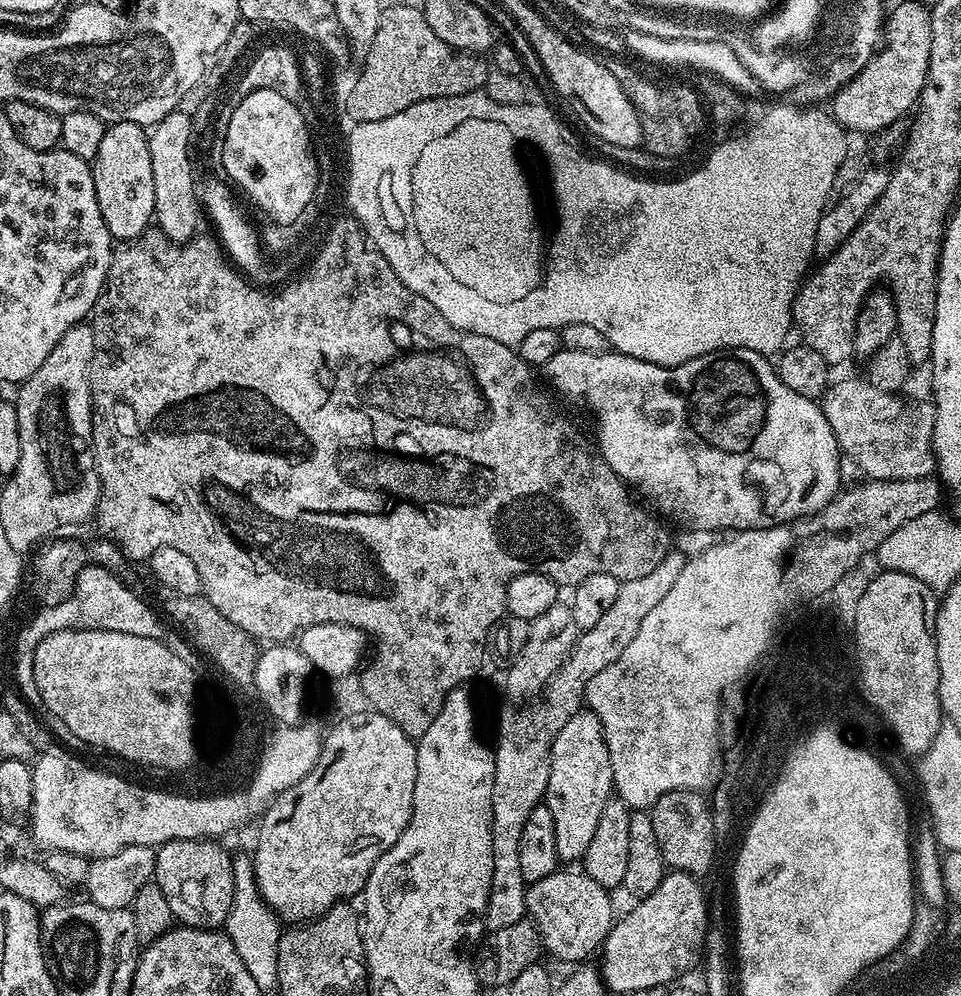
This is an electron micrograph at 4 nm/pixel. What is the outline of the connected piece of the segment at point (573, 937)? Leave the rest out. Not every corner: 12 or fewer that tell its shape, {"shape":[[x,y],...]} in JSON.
{"shape":[[582,870],[527,885],[545,953],[571,966],[614,923],[609,889]]}

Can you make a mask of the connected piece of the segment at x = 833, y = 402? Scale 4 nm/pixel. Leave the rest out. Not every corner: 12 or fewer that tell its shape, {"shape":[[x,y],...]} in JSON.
{"shape":[[866,378],[822,397],[841,453],[868,480],[936,472],[936,405]]}

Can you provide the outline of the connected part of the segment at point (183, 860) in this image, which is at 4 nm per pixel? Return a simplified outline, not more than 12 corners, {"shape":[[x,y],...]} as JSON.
{"shape":[[215,839],[156,851],[154,882],[186,928],[219,929],[233,857]]}

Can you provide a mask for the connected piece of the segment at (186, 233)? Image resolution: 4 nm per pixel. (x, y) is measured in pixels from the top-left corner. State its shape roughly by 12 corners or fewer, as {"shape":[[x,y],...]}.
{"shape":[[192,117],[148,132],[155,227],[174,244],[197,235],[202,208],[188,147]]}

